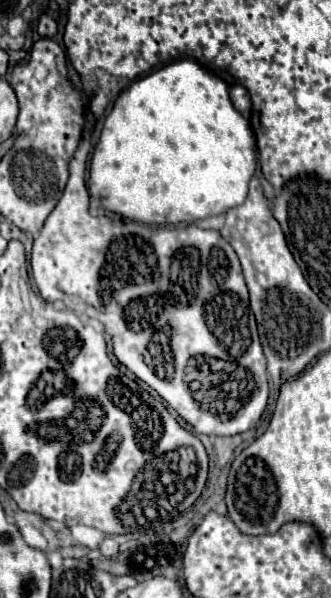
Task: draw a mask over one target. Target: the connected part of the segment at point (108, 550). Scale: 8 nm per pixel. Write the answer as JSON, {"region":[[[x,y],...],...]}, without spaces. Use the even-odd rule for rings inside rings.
{"region":[[[105,537],[99,549],[101,549],[101,553],[103,553],[105,557],[115,557],[115,555],[119,553],[119,543],[117,543],[113,537]]]}

